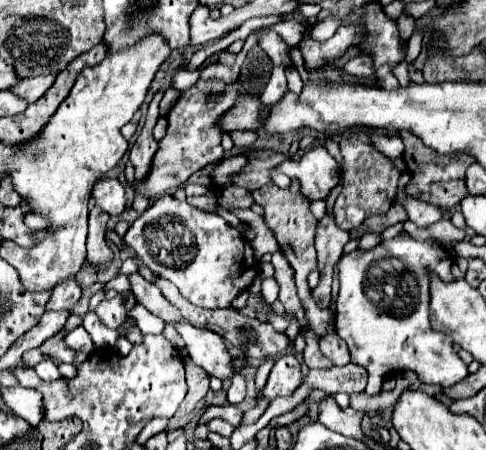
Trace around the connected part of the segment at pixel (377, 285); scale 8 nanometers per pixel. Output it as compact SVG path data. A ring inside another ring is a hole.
M408 234L396 236L392 240L384 240L370 250L354 250L342 254L342 258L338 260L336 272L340 282L340 294L338 294L338 308L336 308L336 334L348 344L352 362L368 370L368 384L364 390L368 396L378 394L382 380L390 372L398 372L398 370L414 370L422 378L422 382L438 384L442 388L454 386L468 376L468 366L452 350L452 340L446 334L432 330L428 320L430 294L428 294L426 270L432 270L442 280L450 282L454 280L450 274L450 266L452 266L452 258L444 248L438 248L432 240L416 242Z

